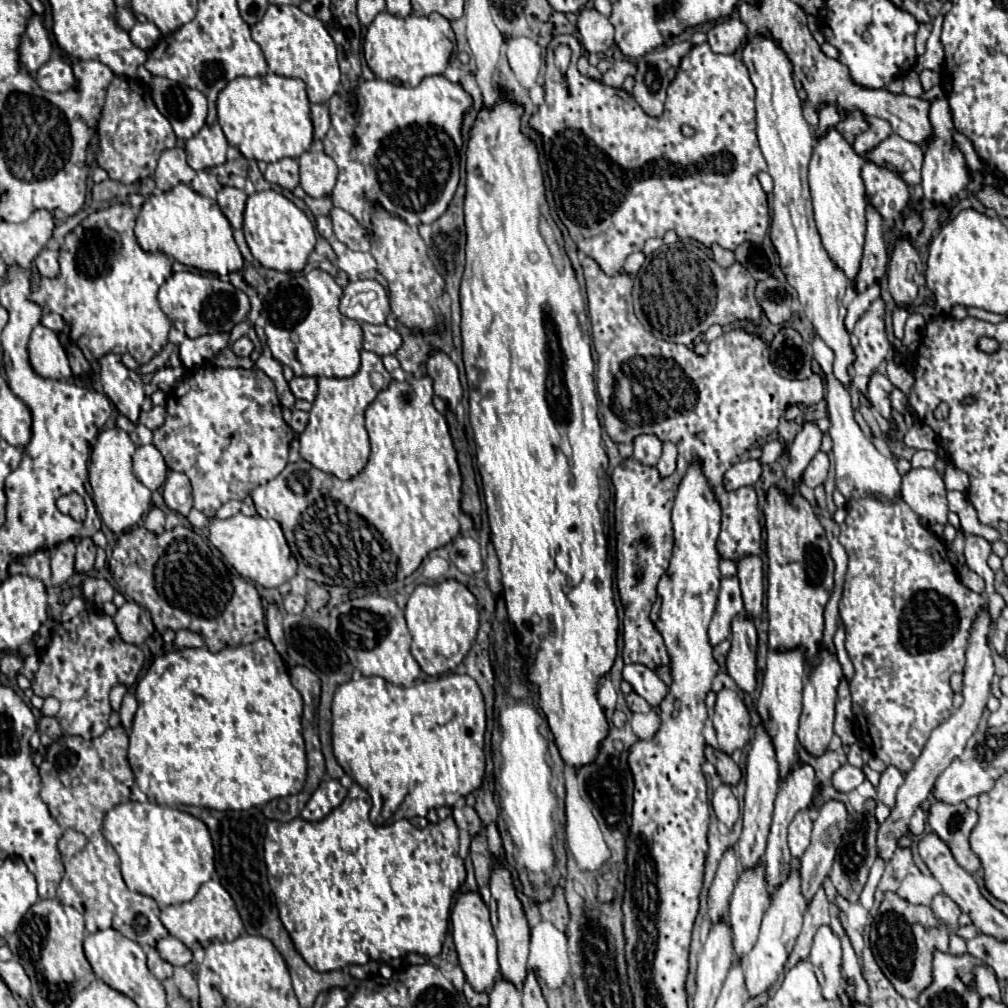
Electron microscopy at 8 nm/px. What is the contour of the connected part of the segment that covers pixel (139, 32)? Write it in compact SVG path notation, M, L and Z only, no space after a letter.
M138 22L138 24L130 30L130 40L132 40L138 48L142 48L142 50L146 50L146 52L156 46L158 38L160 38L160 30L158 30L152 22L146 22L146 24L140 24L140 22Z

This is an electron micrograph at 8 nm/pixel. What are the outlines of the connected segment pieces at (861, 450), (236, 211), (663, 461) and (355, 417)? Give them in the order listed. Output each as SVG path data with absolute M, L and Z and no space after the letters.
M814 334L812 352L814 352L814 360L818 362L822 376L826 380L826 404L828 404L828 414L830 414L830 422L832 422L828 434L834 442L832 452L834 452L834 460L836 460L836 486L838 486L838 490L842 492L842 496L846 500L862 498L862 496L870 496L870 494L880 498L880 500L896 498L900 494L900 474L894 466L894 460L882 456L876 450L876 446L872 444L872 440L868 440L864 436L864 432L860 430L860 426L856 424L850 394L832 374L834 352L818 338L818 334Z
M224 186L218 192L218 204L224 212L224 216L228 218L228 222L232 224L232 228L242 228L244 222L244 208L246 208L246 192L232 188L232 186Z
M664 442L664 452L662 452L662 458L660 458L658 466L656 466L662 478L672 476L676 472L676 456L678 456L676 446L672 442Z
M362 352L362 366L350 378L318 378L318 396L310 410L310 422L300 434L300 456L314 468L340 480L358 476L370 456L370 440L364 428L364 412L378 392L390 384L382 360L374 352Z

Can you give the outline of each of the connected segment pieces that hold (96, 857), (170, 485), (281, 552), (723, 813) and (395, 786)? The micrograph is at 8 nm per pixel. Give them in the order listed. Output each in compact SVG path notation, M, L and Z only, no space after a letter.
M122 726L108 728L102 736L90 742L78 736L62 736L60 740L50 744L40 766L40 796L48 804L52 816L58 820L64 832L58 842L58 850L66 868L66 876L62 878L57 890L59 900L82 912L89 933L95 933L98 928L94 918L86 914L86 908L94 908L100 906L104 900L110 900L110 904L114 904L112 928L118 928L123 935L132 936L132 940L136 940L134 914L138 912L138 944L156 946L160 938L168 936L168 930L158 918L158 904L144 894L138 894L136 902L130 900L132 892L120 876L120 858L102 836L102 818L106 808L114 808L116 804L130 798L130 786L134 784L134 776L126 760L126 748L128 734Z
M170 472L162 490L164 502L170 510L188 516L188 512L192 510L192 486L186 474L182 472Z
M238 512L232 518L210 518L210 542L222 552L223 561L242 574L246 580L254 580L264 588L278 588L298 572L298 562L288 548L282 528L276 520L260 516L244 516Z
M720 784L714 794L712 794L712 808L716 812L716 818L720 822L724 822L728 828L734 826L734 822L738 820L740 816L740 806L738 806L738 800L736 796L732 794L730 786L728 784Z
M448 674L448 676L440 676L432 682L418 682L414 686L394 686L378 676L362 676L360 680L350 680L342 686L336 688L334 700L332 700L332 748L334 748L334 756L338 760L338 764L344 768L344 772L348 776L354 778L354 782L358 782L364 790L368 790L370 798L372 798L372 810L370 810L370 822L372 824L388 824L392 822L394 812L400 808L400 804L404 802L406 796L410 796L410 800L414 802L416 812L418 810L432 810L438 806L448 806L452 808L460 798L468 796L470 792L478 790L484 778L484 732L486 732L486 710L484 710L484 698L482 692L476 684L476 680L472 680L468 674Z

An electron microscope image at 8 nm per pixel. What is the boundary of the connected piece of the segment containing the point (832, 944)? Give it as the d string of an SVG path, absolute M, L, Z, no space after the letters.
M822 926L814 936L814 946L810 952L810 962L814 974L820 982L822 996L826 1000L840 1000L846 994L846 978L842 972L842 948L840 938L828 928Z

